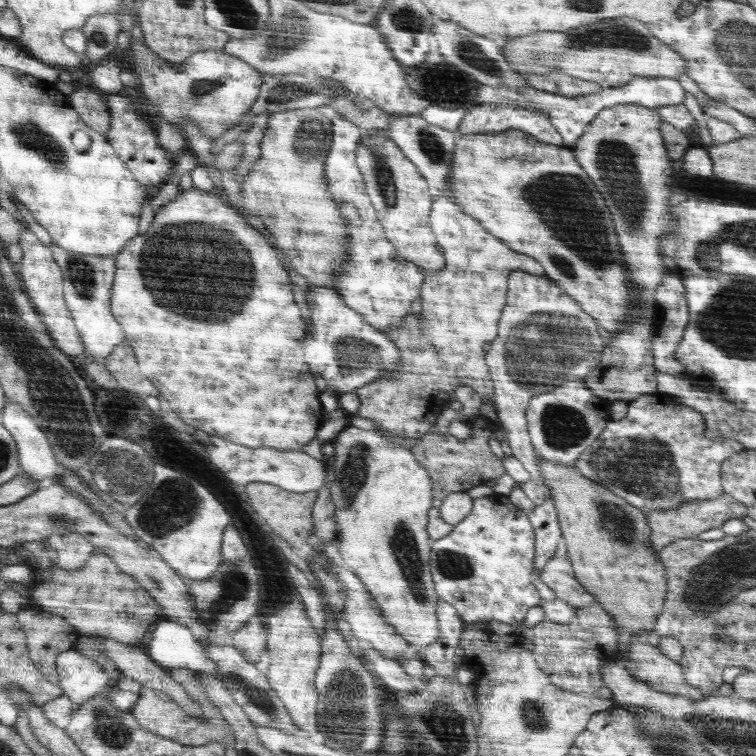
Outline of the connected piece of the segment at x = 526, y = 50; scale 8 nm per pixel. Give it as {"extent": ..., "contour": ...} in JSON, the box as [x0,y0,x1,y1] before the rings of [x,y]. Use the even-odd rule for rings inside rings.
{"extent":[502,17,688,88],"contour":[[[632,17],[602,19],[598,23],[584,24],[564,32],[542,31],[526,36],[508,36],[502,46],[510,66],[524,78],[530,72],[544,74],[549,71],[564,71],[570,73],[570,76],[599,83],[601,88],[608,88],[622,86],[634,76],[667,76],[676,79],[681,74],[688,75],[688,60],[676,49],[670,48],[665,41],[654,36],[645,23]]]}

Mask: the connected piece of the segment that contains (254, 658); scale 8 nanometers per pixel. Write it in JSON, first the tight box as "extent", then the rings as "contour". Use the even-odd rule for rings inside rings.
{"extent":[232,617,268,665],"contour":[[[254,617],[244,628],[232,634],[232,644],[242,650],[246,660],[258,665],[260,654],[268,650],[266,623],[261,621],[261,617]]]}

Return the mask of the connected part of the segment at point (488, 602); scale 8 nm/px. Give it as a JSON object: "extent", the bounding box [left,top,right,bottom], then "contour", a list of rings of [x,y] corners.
{"extent":[429,493,541,625],"contour":[[[493,493],[477,498],[473,501],[469,515],[461,523],[453,525],[452,531],[446,536],[434,541],[433,552],[429,556],[429,567],[436,584],[437,595],[452,604],[452,608],[457,610],[467,625],[491,620],[510,625],[521,623],[529,608],[541,604],[541,596],[538,596],[534,586],[530,586],[530,580],[533,580],[532,568],[536,566],[534,533],[530,528],[529,518],[526,518],[523,510],[508,500],[508,496]]]}

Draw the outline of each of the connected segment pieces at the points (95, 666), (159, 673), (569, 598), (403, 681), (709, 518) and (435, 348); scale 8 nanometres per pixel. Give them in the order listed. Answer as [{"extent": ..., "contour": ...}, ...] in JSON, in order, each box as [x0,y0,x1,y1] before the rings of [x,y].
[{"extent":[58,646,114,704],"contour":[[[76,646],[63,651],[58,657],[58,672],[61,673],[60,685],[65,688],[65,694],[78,704],[91,699],[114,682],[100,661],[80,654]]]},{"extent":[101,637,204,719],"contour":[[[101,637],[107,658],[121,669],[125,676],[138,681],[142,687],[165,692],[175,700],[190,716],[203,719],[204,711],[196,700],[188,696],[185,687],[170,675],[169,670],[157,663],[142,649],[127,645],[114,639]]]},{"extent":[538,547,596,609],"contour":[[[563,547],[544,565],[538,577],[556,593],[558,599],[577,609],[586,608],[596,601],[596,596],[578,582],[567,551]]]},{"extent":[362,648,419,692],"contour":[[[371,648],[362,652],[363,659],[367,660],[367,666],[375,672],[376,678],[384,684],[386,691],[419,692],[419,686],[395,659],[389,659],[385,654]]]},{"extent":[646,491,748,552],"contour":[[[723,491],[723,495],[718,498],[691,500],[672,510],[649,512],[646,514],[646,518],[649,521],[649,527],[652,529],[653,547],[659,552],[660,549],[668,547],[670,543],[676,540],[698,537],[710,529],[721,528],[722,524],[731,518],[741,519],[747,514],[748,509],[745,504]]]},{"extent":[356,194,546,446],"contour":[[[438,194],[438,198],[432,202],[430,212],[430,224],[434,232],[438,232],[438,244],[446,254],[446,268],[436,275],[425,275],[421,288],[422,312],[418,316],[409,315],[410,320],[406,324],[396,326],[394,330],[379,331],[386,334],[394,345],[401,351],[402,364],[396,368],[392,376],[382,376],[382,380],[374,380],[356,390],[360,397],[360,406],[357,414],[364,418],[374,420],[380,426],[382,436],[402,446],[401,437],[421,439],[426,433],[433,430],[440,411],[449,406],[454,399],[454,390],[458,386],[468,386],[476,391],[481,400],[494,400],[496,386],[493,384],[492,374],[489,372],[488,361],[485,359],[485,351],[482,350],[486,342],[492,342],[498,338],[501,317],[508,304],[508,278],[513,271],[530,272],[536,276],[546,276],[541,261],[525,253],[511,249],[505,241],[498,240],[491,232],[486,232],[480,222],[464,212],[460,212],[460,206],[452,204],[452,200],[446,195]]]}]

